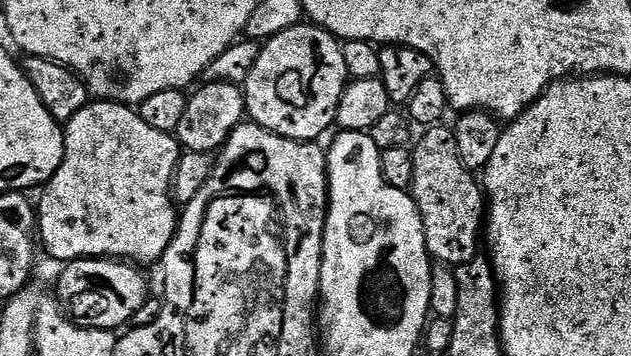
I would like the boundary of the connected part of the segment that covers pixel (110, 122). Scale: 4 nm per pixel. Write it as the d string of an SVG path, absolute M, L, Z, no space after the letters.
M91 101L86 107L79 109L79 113L75 113L75 117L71 117L69 123L64 124L63 130L65 132L63 161L57 172L49 178L49 182L44 184L43 190L40 192L40 194L42 193L41 205L39 203L40 246L42 248L45 246L46 253L53 259L61 259L60 261L88 257L91 259L116 259L128 261L134 265L146 265L145 263L153 263L156 259L157 262L164 260L165 250L171 245L179 222L179 211L175 206L175 199L171 192L173 191L173 177L177 174L177 163L183 154L181 144L173 135L163 133L159 129L151 129L151 125L147 125L147 121L143 121L141 114L132 106L108 101Z

